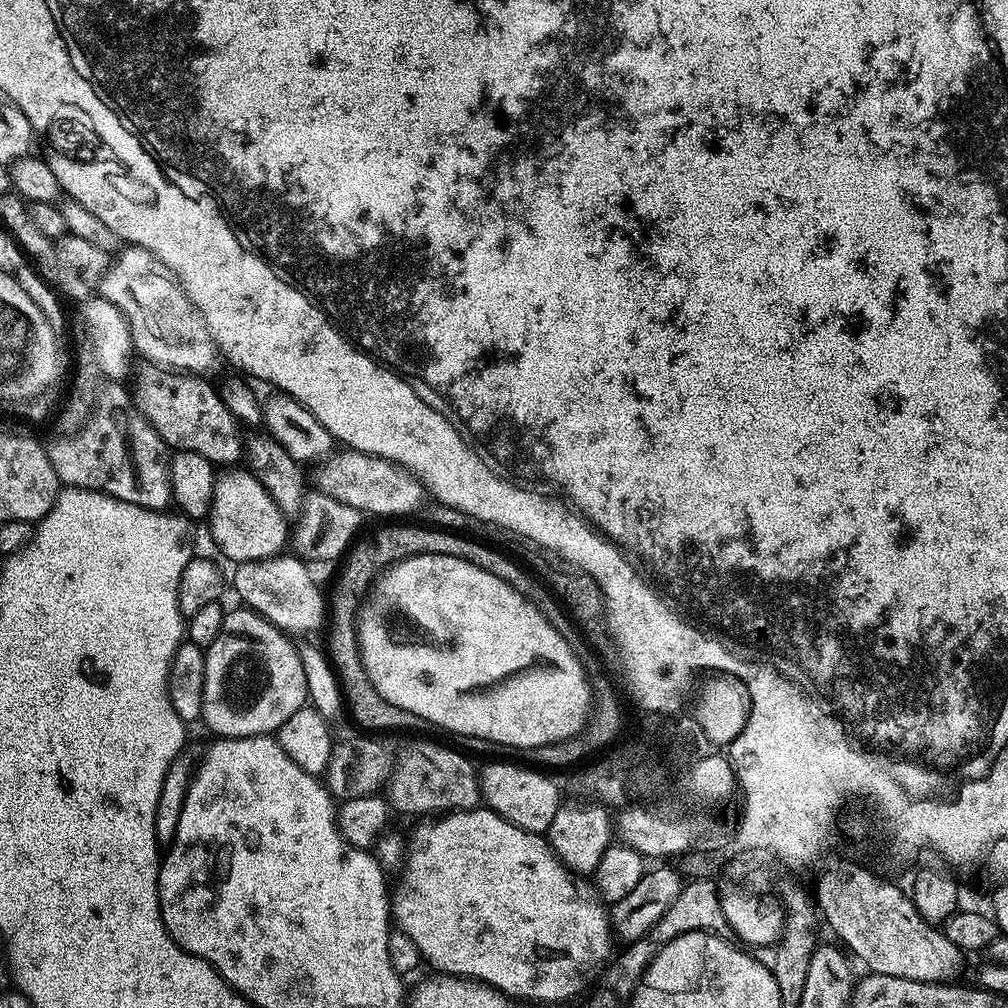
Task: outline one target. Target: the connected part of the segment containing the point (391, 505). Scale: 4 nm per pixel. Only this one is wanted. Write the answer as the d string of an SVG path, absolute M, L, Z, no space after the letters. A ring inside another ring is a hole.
M355 450L333 451L323 462L317 463L315 491L324 496L354 506L361 514L368 512L372 516L384 518L404 518L420 504L426 493L420 482L400 465L384 460L380 456L371 456Z

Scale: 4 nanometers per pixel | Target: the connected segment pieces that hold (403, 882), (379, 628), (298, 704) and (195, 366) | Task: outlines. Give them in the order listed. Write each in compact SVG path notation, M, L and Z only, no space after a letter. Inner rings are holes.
M477 806L467 810L453 810L441 815L437 824L420 824L406 840L406 855L399 869L400 881L394 884L390 892L390 916L395 927L405 932L418 946L423 963L433 964L435 971L450 976L463 976L473 980L483 980L486 984L503 992L510 998L527 1000L568 1000L580 992L580 987L588 980L592 972L592 963L600 964L612 948L613 933L610 931L610 916L607 916L605 905L600 902L591 904L580 893L575 884L573 873L562 863L548 840L539 832L527 832L503 820L497 812L487 806Z
M418 554L383 569L372 582L360 606L359 615L354 625L356 641L360 650L360 661L368 675L368 681L390 702L399 708L404 707L409 717L425 720L436 728L445 728L456 736L469 738L477 736L488 739L504 748L537 748L543 744L553 744L558 740L565 740L581 732L588 721L588 713L592 707L594 693L588 679L585 665L580 658L570 650L568 643L562 638L560 629L554 627L544 617L544 613L518 590L514 590L502 578L474 566L469 560L450 558L450 554Z
M243 610L244 612L229 611L224 617L224 625L218 634L218 638L207 648L204 653L204 661L206 662L206 682L202 690L202 724L205 724L210 731L216 732L220 738L239 738L242 736L266 736L274 734L282 726L282 722L286 722L286 718L290 718L290 714L294 714L298 709L305 707L309 703L308 686L306 682L306 670L300 661L300 655L296 652L296 644L288 641L289 637L283 631L277 628L268 619L265 619L260 613L253 610Z
M124 246L119 249L119 256L120 260L113 259L104 271L98 292L106 302L118 306L128 319L135 351L164 370L207 373L207 368L218 360L218 349L202 314L196 304L190 302L175 276L166 271L148 248Z

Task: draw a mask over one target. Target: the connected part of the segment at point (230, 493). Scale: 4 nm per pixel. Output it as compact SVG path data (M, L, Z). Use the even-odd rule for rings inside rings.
M240 466L229 467L217 475L212 511L206 517L206 524L212 527L212 540L220 547L221 554L237 565L281 555L290 540L289 521L278 510L274 498L270 498L254 473Z

